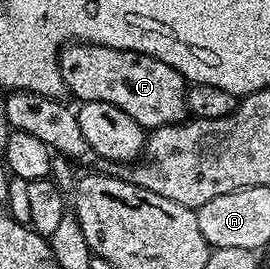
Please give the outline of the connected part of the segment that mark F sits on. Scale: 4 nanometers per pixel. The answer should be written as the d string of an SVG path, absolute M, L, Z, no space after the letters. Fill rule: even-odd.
M93 43L69 45L58 56L58 79L68 86L69 93L76 101L106 101L110 105L118 105L122 113L130 113L130 117L134 117L134 121L145 129L182 123L188 115L188 87L184 76L178 73L178 69L170 69L166 61L158 61L142 53L110 49Z

